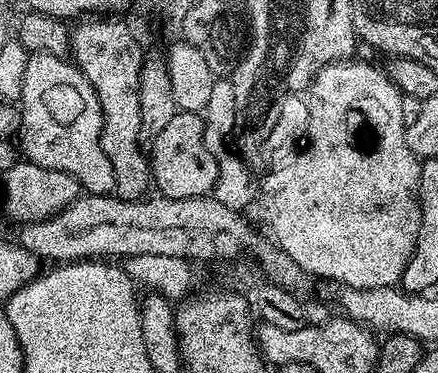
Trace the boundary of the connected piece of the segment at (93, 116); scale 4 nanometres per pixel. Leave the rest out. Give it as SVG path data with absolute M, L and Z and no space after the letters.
M32 52L25 63L25 83L18 104L21 106L21 153L26 160L37 167L73 175L80 190L92 197L114 194L113 163L105 159L101 147L101 103L74 60L58 53Z

